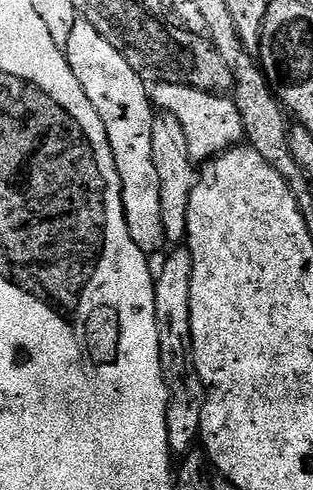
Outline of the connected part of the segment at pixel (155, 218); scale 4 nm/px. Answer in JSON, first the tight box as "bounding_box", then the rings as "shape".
{"bounding_box":[64,19,167,255],"shape":[[[78,19],[64,51],[71,71],[75,71],[75,79],[79,79],[83,91],[87,91],[87,99],[91,99],[91,107],[95,107],[99,119],[103,119],[121,180],[127,231],[131,231],[131,239],[135,239],[139,251],[146,255],[160,253],[167,242],[159,208],[159,171],[155,171],[155,155],[151,151],[155,106],[150,90],[131,63],[127,63],[127,59],[123,59],[123,55],[119,55],[119,51],[91,27],[91,23]]]}

